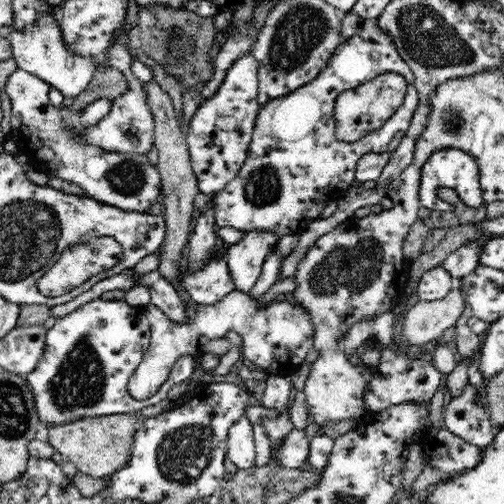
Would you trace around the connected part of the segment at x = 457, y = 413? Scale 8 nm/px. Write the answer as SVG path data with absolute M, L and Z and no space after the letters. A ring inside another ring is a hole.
M469 382L464 386L462 394L451 399L446 406L445 416L443 418L443 429L464 439L468 444L474 444L482 449L488 446L496 438L495 426L491 423L488 412L484 406L477 400L477 388Z

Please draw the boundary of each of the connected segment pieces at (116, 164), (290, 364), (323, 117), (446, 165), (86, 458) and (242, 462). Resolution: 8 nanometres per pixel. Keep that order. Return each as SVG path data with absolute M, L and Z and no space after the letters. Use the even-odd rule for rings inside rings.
M19 66L8 77L6 94L10 99L10 144L13 150L24 153L32 168L78 184L90 198L126 212L147 213L161 194L161 178L157 166L144 154L108 152L96 145L76 143L68 132L78 132L100 122L111 109L112 100L102 98L76 112L70 106L52 106L50 85Z
M232 291L217 304L194 304L194 316L188 316L186 323L172 323L166 314L155 305L146 305L145 314L151 325L149 348L138 369L129 378L129 393L136 400L150 398L165 383L169 372L182 357L198 356L209 342L236 332L243 340L243 353L254 367L266 374L290 377L305 362L306 356L314 348L316 330L306 310L290 302L268 302L264 308L248 293Z
M375 19L362 22L362 30L346 39L329 58L326 68L301 88L290 92L290 95L272 99L258 112L255 118L253 135L249 144L248 156L240 167L238 174L213 196L214 218L218 227L230 226L242 232L248 230L263 230L273 232L283 237L286 234L300 233L312 221L321 218L321 212L355 181L356 162L363 154L370 152L391 153L412 122L412 116L418 106L418 92L415 88L415 76L410 65L399 55L397 48L390 38L378 25ZM393 72L402 75L407 82L407 92L402 106L378 130L368 132L364 138L354 142L344 142L335 136L334 107L335 100L342 92L350 88L358 88L375 76Z
M456 148L442 149L433 152L428 160L422 165L421 168L421 181L419 188L419 197L421 206L432 210L441 210L450 212L454 209L452 203L448 203L438 197L436 190L438 187L446 187L454 189L460 200L467 206L472 208L480 208L486 205L483 199L479 170L475 158L466 154L464 151L457 150Z
M138 413L102 415L95 417L84 417L76 422L58 424L48 427L48 442L77 470L92 476L92 478L106 479L113 472L124 468L130 460L134 432L140 428L142 420Z
M246 415L234 424L227 435L227 456L240 470L255 466L256 449L254 447L253 426Z

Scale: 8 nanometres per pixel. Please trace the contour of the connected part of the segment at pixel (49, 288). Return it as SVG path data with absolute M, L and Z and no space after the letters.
M105 236L88 239L85 243L74 243L62 252L56 264L44 276L37 280L37 291L47 298L57 298L71 292L91 276L104 272L112 266L116 266L124 256L124 249L118 241Z

